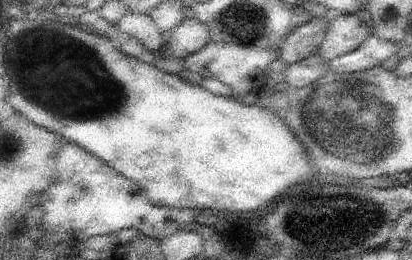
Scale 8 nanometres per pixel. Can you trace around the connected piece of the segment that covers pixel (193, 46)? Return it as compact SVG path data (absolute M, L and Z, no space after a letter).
M195 16L185 18L173 31L167 42L169 53L185 60L200 52L211 41L210 29Z

